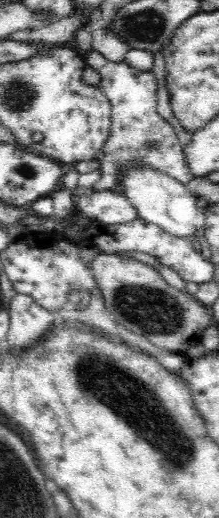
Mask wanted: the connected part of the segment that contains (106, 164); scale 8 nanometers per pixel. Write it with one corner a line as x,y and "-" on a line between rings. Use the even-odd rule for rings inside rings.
95,51
89,52
87,56
84,57
86,60
86,65
91,66
93,70
96,70
99,74
99,82
95,85
97,90
101,90
103,96
110,102
111,116
110,116
110,127
107,138
103,141
102,147
99,153
102,157
97,160
100,163
100,177
99,180
94,184
92,188
75,188
73,189
73,194
79,197
83,193
89,194
91,189
108,191
113,189
115,180
119,177
120,170
131,161
141,161
161,172
166,172
171,178
177,180
181,184
189,184
193,178
196,176
191,171
189,163
187,163
187,157
185,157
185,151
183,151
183,146
175,133
173,125
163,119
155,106
157,106
157,78
153,71
143,72
133,68
129,65
125,59
120,61
105,60
101,54
-
151,141
157,141
157,144
153,148
146,148
146,144

